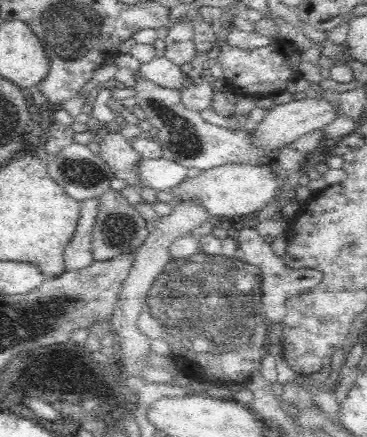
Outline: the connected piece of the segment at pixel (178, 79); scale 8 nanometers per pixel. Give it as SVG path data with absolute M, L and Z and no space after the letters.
M165 55L154 56L148 63L140 64L142 77L164 88L181 89L185 73L180 66L172 63Z

